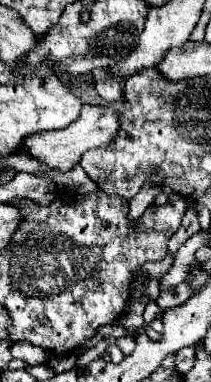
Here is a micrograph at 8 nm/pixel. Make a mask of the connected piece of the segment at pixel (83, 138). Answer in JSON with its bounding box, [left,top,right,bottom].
[19,106,117,172]

